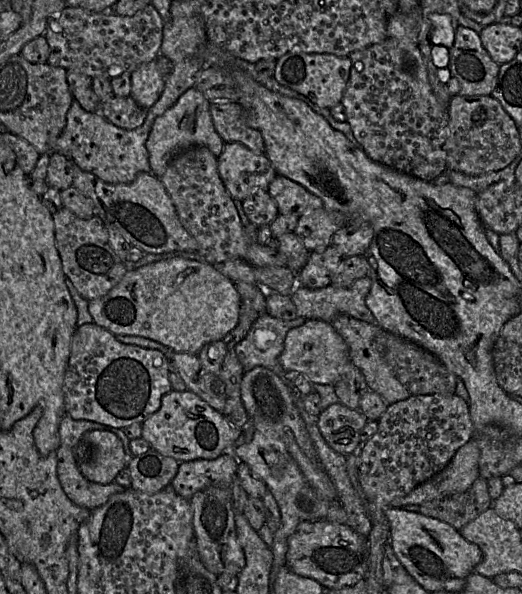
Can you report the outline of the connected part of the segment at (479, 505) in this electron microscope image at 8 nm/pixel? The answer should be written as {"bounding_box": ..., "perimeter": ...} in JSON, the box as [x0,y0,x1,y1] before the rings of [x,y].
{"bounding_box":[418,476,492,531],"perimeter":[[[479,476],[465,492],[425,502],[418,512],[444,521],[459,531],[492,507],[487,486],[488,480]]]}

